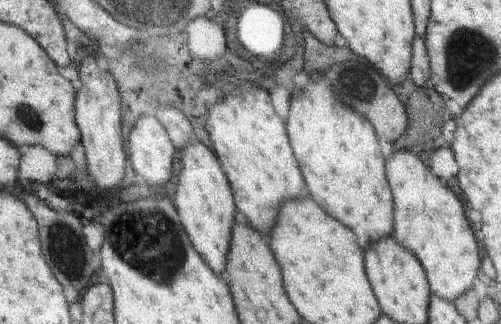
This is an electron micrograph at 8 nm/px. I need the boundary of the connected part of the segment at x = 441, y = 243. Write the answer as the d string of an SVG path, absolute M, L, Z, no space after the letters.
M406 148L390 152L388 181L395 194L394 239L408 248L423 265L431 293L454 301L467 292L480 269L480 255L460 199L446 189L416 153Z

